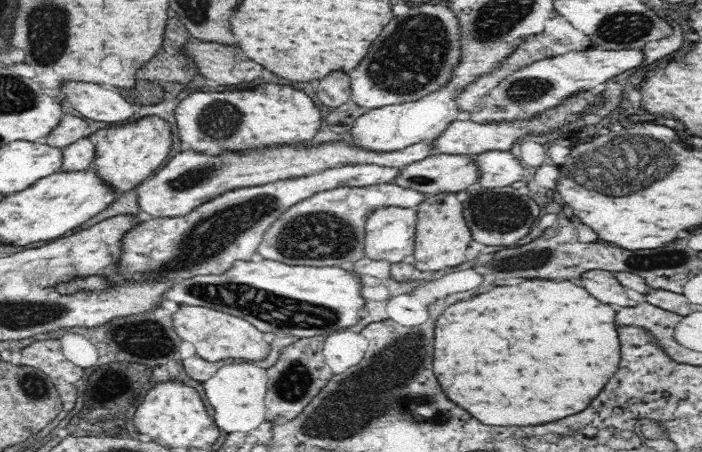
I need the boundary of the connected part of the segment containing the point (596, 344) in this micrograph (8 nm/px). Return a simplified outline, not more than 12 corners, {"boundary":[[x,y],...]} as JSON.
{"boundary":[[537,278],[448,305],[433,369],[479,422],[584,410],[616,313]]}

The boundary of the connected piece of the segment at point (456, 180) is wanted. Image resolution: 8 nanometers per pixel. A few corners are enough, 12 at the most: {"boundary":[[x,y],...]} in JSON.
{"boundary":[[437,154],[393,182],[430,196],[477,186],[472,156]]}

